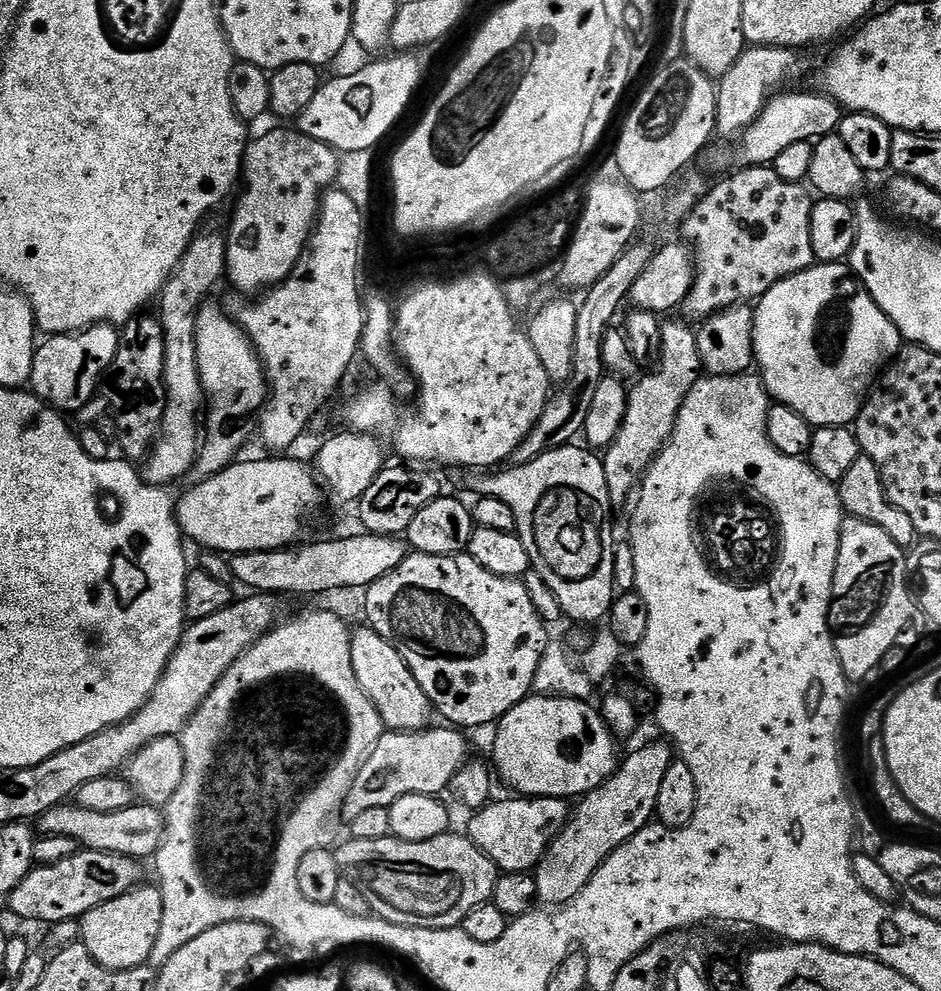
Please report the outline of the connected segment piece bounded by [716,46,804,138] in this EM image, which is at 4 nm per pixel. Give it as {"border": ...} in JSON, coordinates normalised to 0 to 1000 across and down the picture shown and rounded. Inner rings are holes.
{"border":[[[792,47],[790,54],[776,67],[772,76],[764,78],[761,90],[761,133],[785,138],[816,106],[817,101],[834,88],[836,81],[846,81],[854,69],[841,48]]]}

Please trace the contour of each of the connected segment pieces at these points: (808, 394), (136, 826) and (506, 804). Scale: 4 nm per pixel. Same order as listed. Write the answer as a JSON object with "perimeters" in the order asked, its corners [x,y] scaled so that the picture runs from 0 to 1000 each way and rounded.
{"perimeters":[[[[868,264],[823,288],[808,300],[799,316],[799,357],[812,393],[826,408],[840,410],[864,433],[909,429],[925,393],[937,372],[952,362],[959,352],[954,329],[929,305],[929,301],[905,276],[900,265]]],[[[69,809],[49,817],[41,823],[43,844],[74,846],[86,857],[95,860],[116,860],[126,864],[165,865],[174,849],[174,820],[152,809],[141,810],[134,817],[121,817],[121,821],[100,821],[100,817],[86,815],[80,809]]],[[[594,803],[544,806],[548,807],[528,806],[510,818],[501,820],[502,828],[497,831],[495,843],[504,850],[504,854],[508,854],[508,858],[512,858],[512,862],[526,870],[532,881],[565,880],[589,845],[604,832],[606,811]]]]}

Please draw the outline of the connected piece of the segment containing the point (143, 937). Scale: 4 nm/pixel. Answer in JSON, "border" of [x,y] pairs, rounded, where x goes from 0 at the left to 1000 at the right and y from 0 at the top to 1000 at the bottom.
{"border":[[[146,894],[117,910],[108,910],[108,914],[100,914],[100,918],[84,927],[84,952],[96,959],[100,971],[119,981],[154,976],[164,947],[168,947],[168,934],[172,930],[172,902],[169,895],[153,895]]]}

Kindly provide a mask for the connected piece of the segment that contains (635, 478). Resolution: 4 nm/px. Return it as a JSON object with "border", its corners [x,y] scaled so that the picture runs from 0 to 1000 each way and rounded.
{"border":[[[707,326],[702,330],[697,375],[691,376],[690,379],[681,378],[675,384],[677,387],[667,392],[667,409],[665,422],[661,422],[661,434],[657,434],[657,442],[652,442],[650,449],[641,453],[644,494],[651,510],[659,511],[667,499],[671,502],[677,495],[680,485],[684,483],[684,477],[716,438],[716,430],[721,426],[725,406],[729,406],[729,398],[733,398],[741,383],[745,382],[740,337],[734,330],[730,331],[730,326],[727,327]]]}

